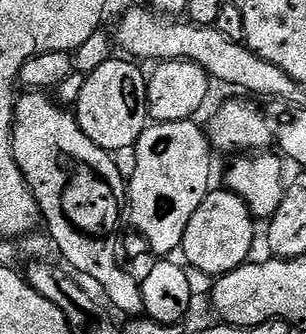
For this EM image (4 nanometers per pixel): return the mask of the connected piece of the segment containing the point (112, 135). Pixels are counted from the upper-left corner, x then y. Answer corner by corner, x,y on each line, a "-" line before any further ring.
112,58
105,62
105,66
97,66
97,70
86,73
79,100
73,105
81,131
97,147
112,154
120,154
126,148
127,151
134,149
141,134
149,127
147,76
138,63
122,59

